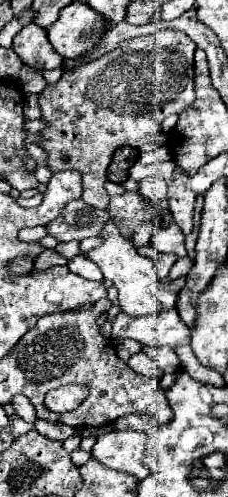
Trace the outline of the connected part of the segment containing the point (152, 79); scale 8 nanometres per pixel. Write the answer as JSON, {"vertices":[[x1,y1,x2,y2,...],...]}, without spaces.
{"vertices":[[162,30,150,36,130,38,118,44,112,52,82,64,72,70,64,70,62,78,52,86,48,84,40,96,38,104,42,110,42,120,46,128,40,132,38,146,48,152,46,166,52,172,58,170,78,170,84,182,82,200,94,208,108,208,108,192,104,188,106,168,112,160,112,154,120,146,144,146,153,143,160,122,170,114,180,114,194,102,194,50,196,46,184,32]]}

